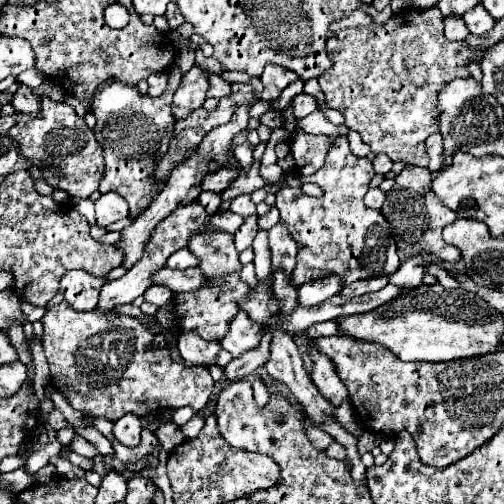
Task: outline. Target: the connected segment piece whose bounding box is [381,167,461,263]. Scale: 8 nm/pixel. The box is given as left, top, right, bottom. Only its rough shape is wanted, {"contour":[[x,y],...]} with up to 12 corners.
{"contour":[[405,167],[381,213],[397,247],[455,263],[441,231],[457,215],[433,195],[429,169]]}

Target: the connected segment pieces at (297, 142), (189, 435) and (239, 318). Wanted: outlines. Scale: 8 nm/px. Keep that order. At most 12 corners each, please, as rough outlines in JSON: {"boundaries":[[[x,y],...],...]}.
{"boundaries":[[[291,133],[291,155],[301,177],[325,163],[331,137]],[[195,414],[181,430],[186,439],[198,436],[205,416]],[[239,311],[221,347],[237,357],[257,347],[263,327]]]}

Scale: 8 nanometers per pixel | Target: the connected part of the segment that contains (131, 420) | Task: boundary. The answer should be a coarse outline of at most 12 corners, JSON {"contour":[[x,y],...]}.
{"contour":[[137,415],[115,421],[113,435],[127,447],[141,443],[141,423]]}

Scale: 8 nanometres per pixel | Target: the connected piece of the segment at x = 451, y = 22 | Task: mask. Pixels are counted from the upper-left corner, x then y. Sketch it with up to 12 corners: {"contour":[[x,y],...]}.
{"contour":[[461,15],[445,17],[445,37],[465,41],[469,29]]}

